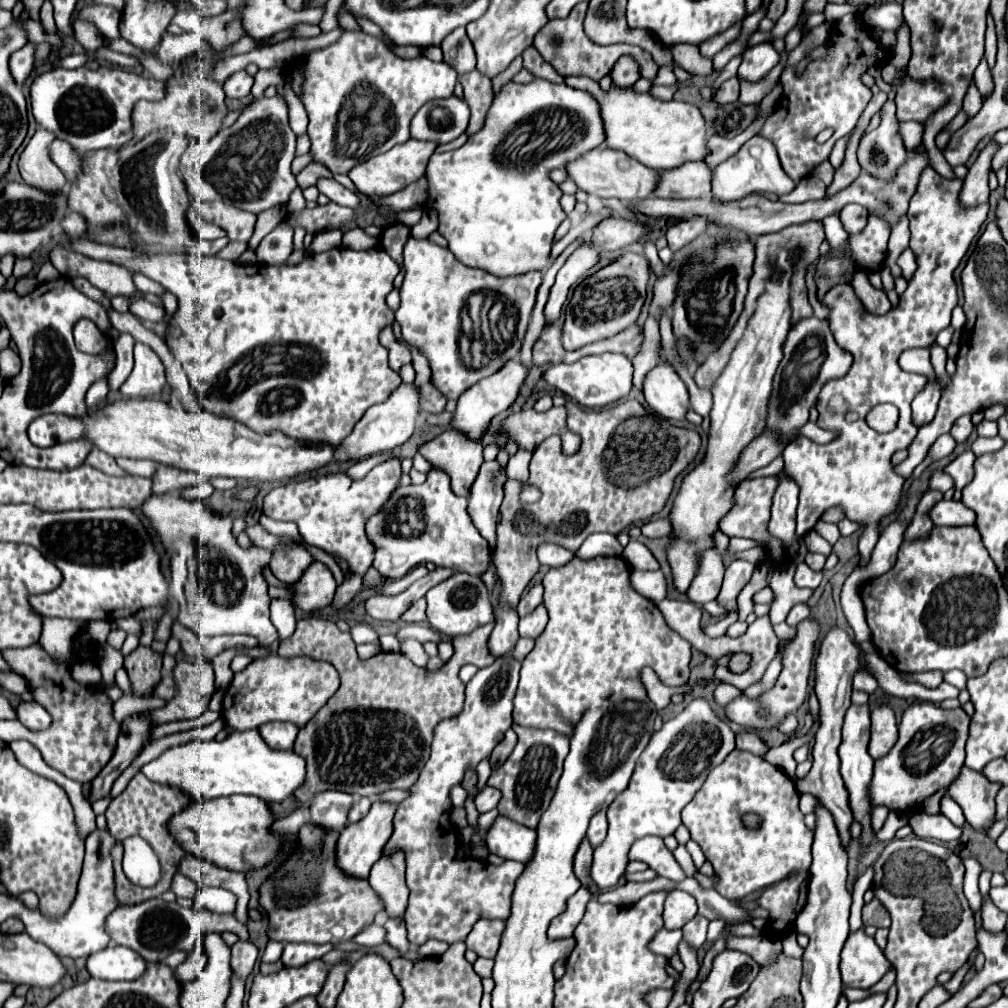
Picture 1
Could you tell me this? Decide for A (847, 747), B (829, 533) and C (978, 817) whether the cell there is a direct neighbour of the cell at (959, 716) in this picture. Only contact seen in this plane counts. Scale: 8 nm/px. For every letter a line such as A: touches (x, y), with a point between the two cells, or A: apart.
A: touches (869, 784)
B: apart
C: touches (956, 777)

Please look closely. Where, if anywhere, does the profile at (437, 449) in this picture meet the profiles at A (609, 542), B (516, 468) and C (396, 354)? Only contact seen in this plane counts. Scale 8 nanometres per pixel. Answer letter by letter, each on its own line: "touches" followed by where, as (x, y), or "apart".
A: apart
B: apart
C: apart

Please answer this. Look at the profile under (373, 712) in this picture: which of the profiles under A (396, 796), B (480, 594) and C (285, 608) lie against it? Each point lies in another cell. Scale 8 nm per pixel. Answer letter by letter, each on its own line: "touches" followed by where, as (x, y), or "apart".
A: touches (389, 789)
B: touches (473, 630)
C: touches (291, 634)

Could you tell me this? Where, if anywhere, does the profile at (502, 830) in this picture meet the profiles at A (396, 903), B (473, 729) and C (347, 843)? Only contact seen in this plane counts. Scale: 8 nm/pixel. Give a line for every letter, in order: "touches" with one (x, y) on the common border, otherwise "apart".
A: apart
B: touches (515, 861)
C: apart

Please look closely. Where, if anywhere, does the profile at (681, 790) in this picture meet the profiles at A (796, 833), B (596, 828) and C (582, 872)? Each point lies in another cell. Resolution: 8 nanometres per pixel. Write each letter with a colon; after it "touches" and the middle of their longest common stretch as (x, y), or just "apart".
A: touches (704, 783)
B: touches (607, 828)
C: touches (591, 863)

